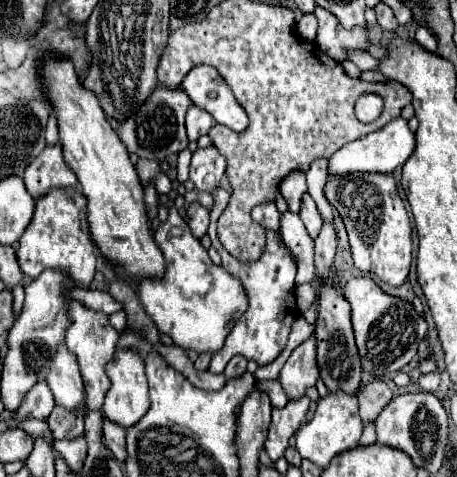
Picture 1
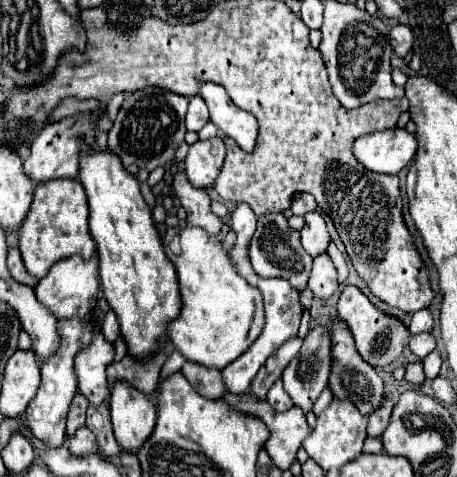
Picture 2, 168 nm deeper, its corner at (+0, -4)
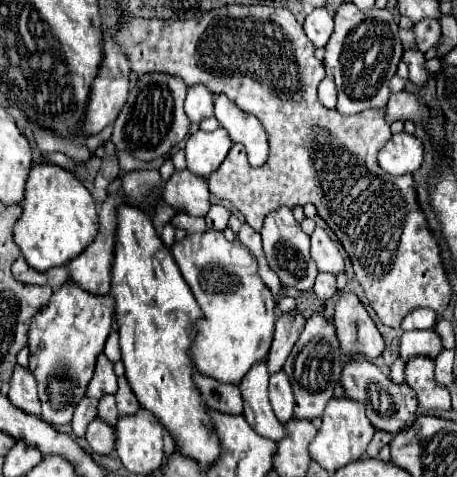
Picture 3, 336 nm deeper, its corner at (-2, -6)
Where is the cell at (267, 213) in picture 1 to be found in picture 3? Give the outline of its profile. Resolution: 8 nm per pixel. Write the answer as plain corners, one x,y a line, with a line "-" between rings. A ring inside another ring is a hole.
280,208
280,210
274,210
272,214
268,214
260,234
262,234
262,248
266,254
268,266
280,276
280,280
286,286
292,286
292,288
298,288
304,292
312,290
318,270
316,270
316,264
312,262
310,252
308,252
310,250
310,236
294,220
290,208

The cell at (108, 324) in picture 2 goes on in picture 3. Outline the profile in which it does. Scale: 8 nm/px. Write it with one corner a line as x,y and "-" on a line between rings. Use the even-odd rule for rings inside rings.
110,332
108,340
106,340
106,348
104,348
104,354
108,356
110,362
118,362
120,360
120,348
118,348
118,332

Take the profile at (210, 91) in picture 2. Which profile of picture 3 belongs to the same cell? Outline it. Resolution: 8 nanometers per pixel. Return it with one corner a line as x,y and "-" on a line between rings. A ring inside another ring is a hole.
216,96
214,100
214,116
220,126
230,134
232,142
240,142
246,146
248,162
252,166
262,166
268,158
268,138
260,120
252,114
242,112
228,96

